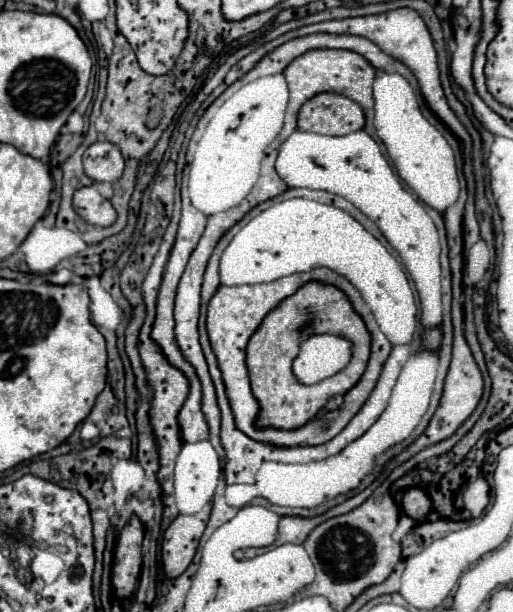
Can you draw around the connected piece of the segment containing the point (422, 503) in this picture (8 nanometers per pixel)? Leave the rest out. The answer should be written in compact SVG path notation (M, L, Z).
M411 488L411 490L405 492L405 496L403 496L403 512L409 518L421 522L421 520L427 518L427 514L431 512L431 508L433 508L433 504L431 504L429 496L423 490Z

